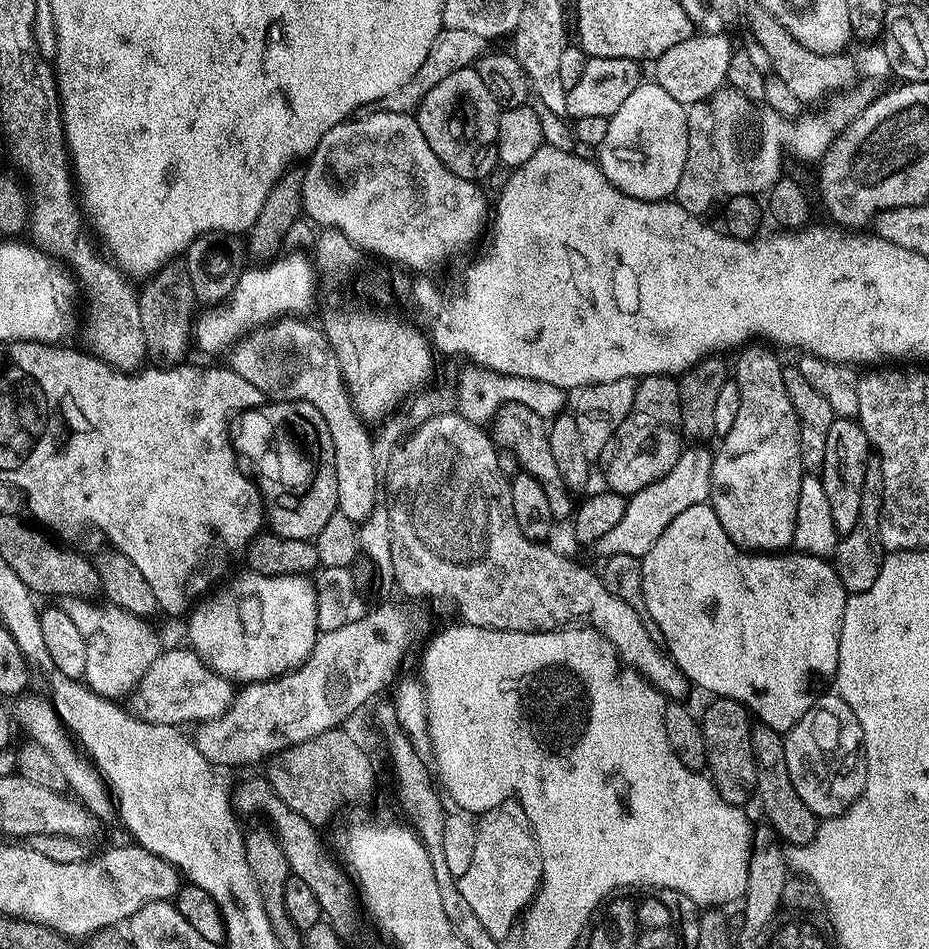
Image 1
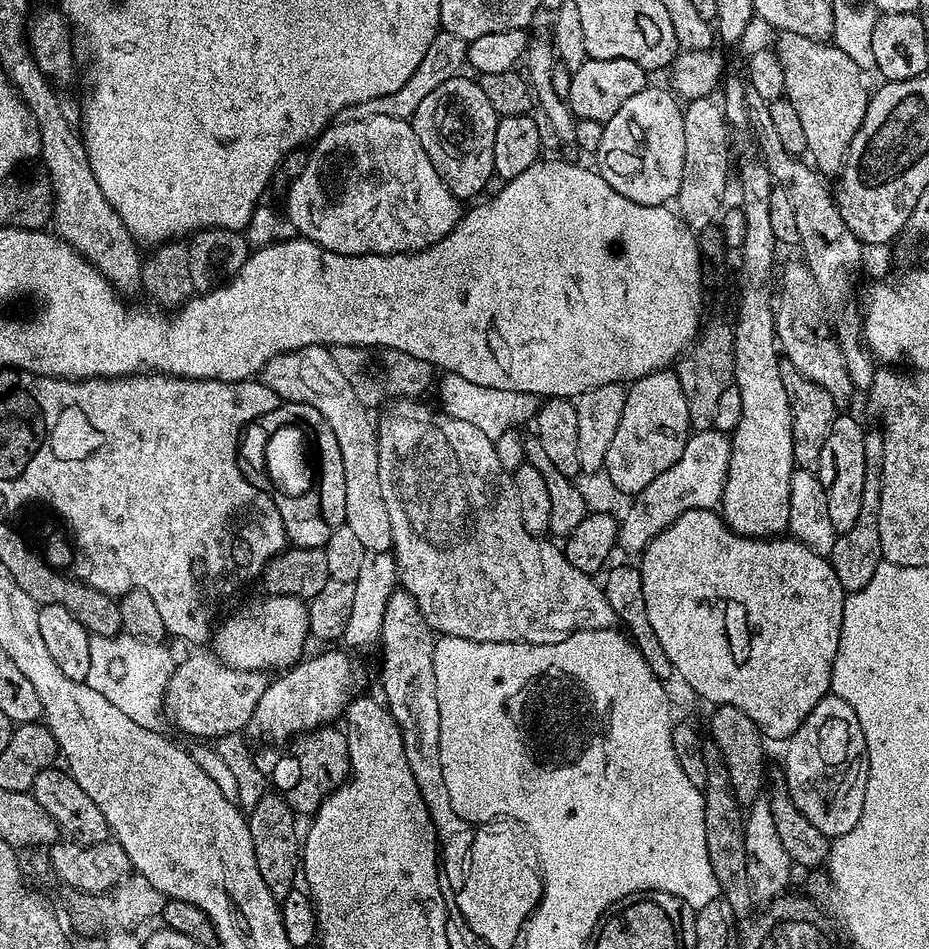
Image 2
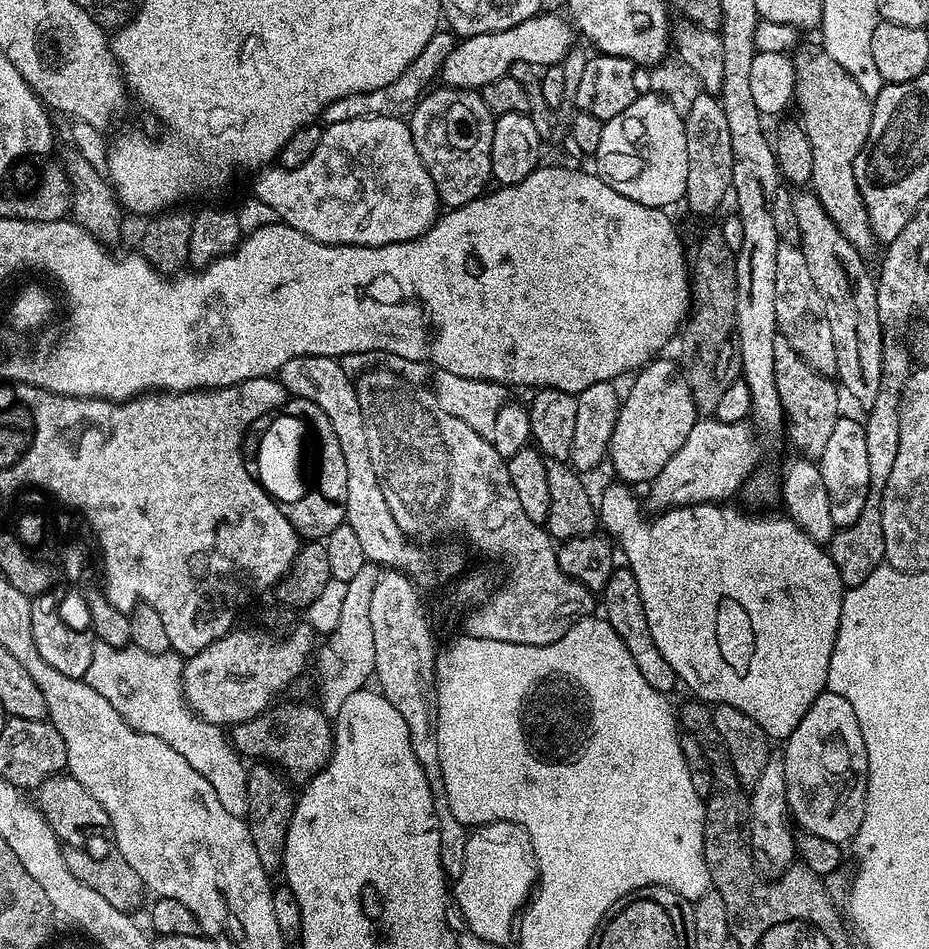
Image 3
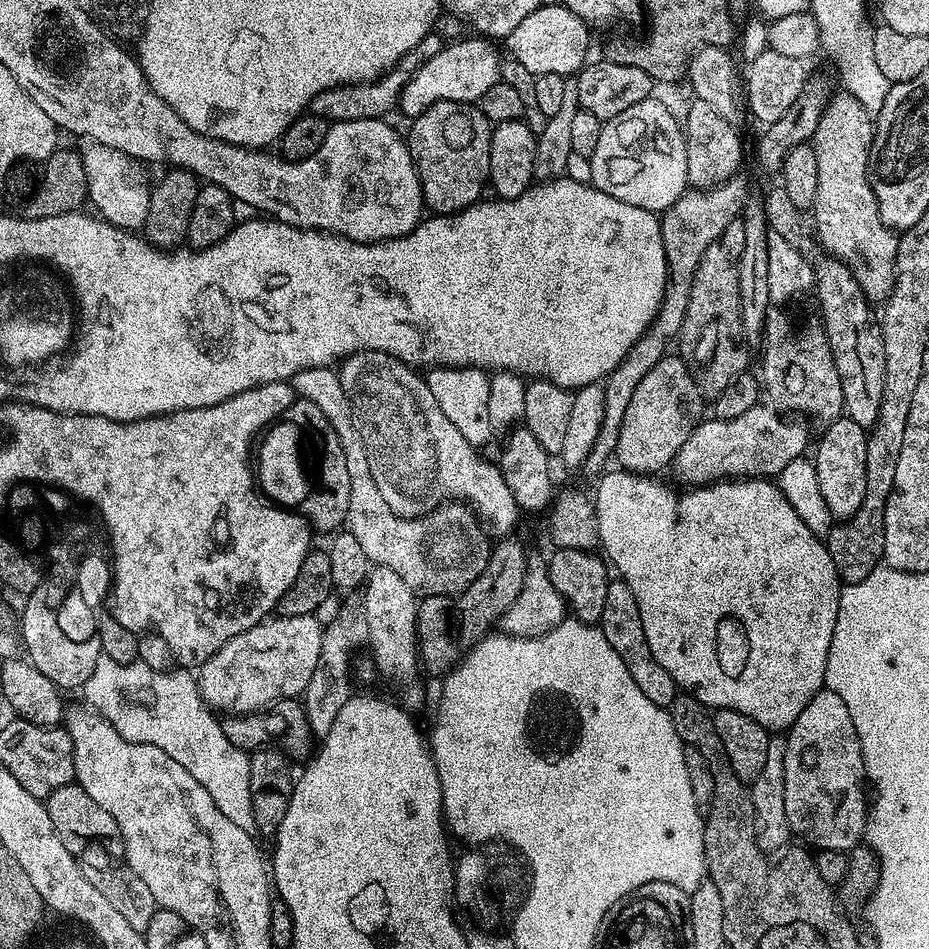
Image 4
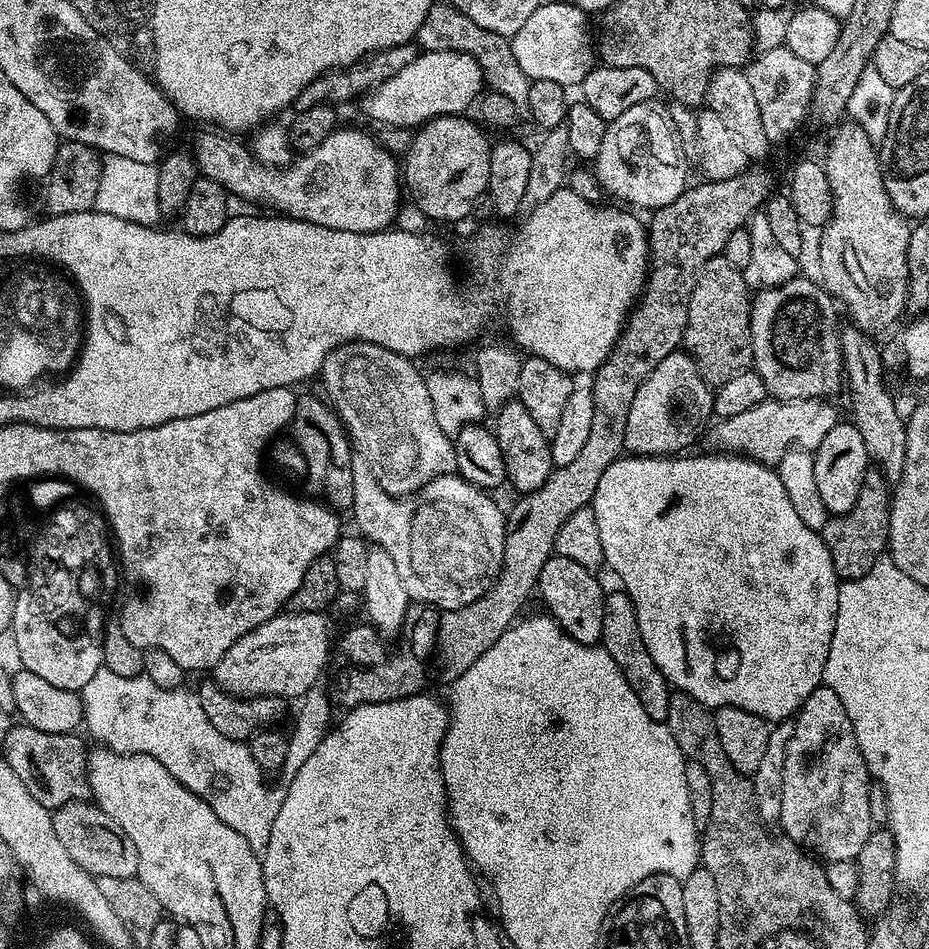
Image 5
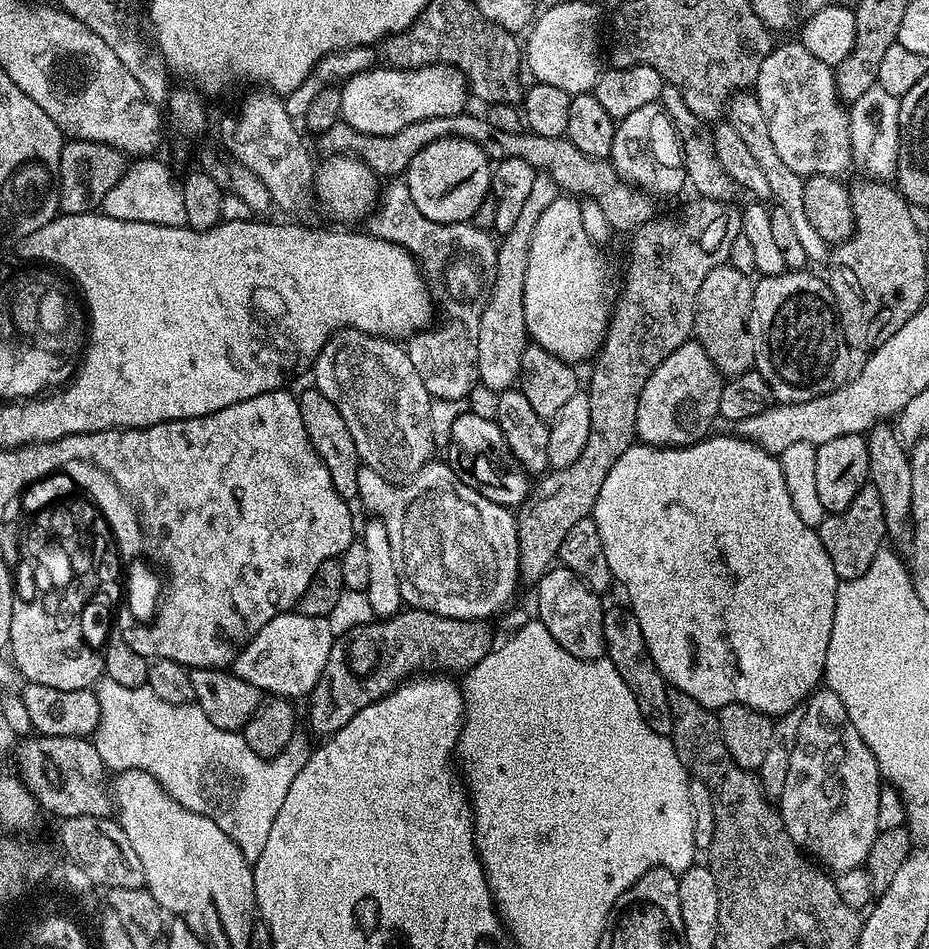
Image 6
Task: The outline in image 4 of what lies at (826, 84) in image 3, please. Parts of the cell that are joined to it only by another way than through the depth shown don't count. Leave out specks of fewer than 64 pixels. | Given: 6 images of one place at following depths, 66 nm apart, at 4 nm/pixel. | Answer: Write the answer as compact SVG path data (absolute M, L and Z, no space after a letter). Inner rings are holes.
M836 94L828 101L818 128L810 138L814 158L818 162L818 194L814 213L816 212L816 232L820 235L820 244L828 251L825 253L831 254L852 271L852 277L860 283L860 289L864 291L867 300L884 302L896 281L898 236L886 226L886 222L882 222L882 214L878 214L878 198L874 198L874 190L870 186L868 159L872 153L873 131L873 117L858 99L847 94Z

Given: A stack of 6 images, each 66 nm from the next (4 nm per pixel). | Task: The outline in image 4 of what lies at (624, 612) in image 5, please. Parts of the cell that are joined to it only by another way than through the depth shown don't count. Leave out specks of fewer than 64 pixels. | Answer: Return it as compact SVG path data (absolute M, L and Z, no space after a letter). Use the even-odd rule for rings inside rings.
M623 578L609 579L606 590L606 602L602 605L602 614L598 627L606 634L606 642L618 650L618 658L626 662L626 670L630 670L630 678L638 685L638 690L650 698L659 708L671 709L678 689L674 678L650 654L650 642L646 642L646 630L642 630L642 614L638 614L638 602L634 599L634 590Z

